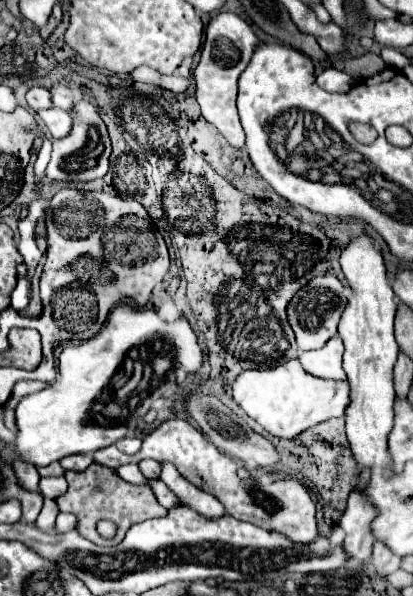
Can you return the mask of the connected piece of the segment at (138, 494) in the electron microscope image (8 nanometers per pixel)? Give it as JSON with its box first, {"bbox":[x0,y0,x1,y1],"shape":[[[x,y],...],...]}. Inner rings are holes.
{"bbox":[56,462,166,546],"shape":[[[94,462],[84,472],[67,471],[66,480],[68,480],[68,490],[66,490],[66,494],[62,494],[56,500],[56,504],[58,504],[60,512],[76,514],[78,516],[78,532],[98,546],[116,546],[118,542],[122,542],[126,530],[132,524],[138,524],[138,522],[144,522],[148,518],[158,518],[158,516],[166,514],[166,508],[158,504],[158,500],[154,498],[154,492],[148,486],[130,484],[102,464]],[[100,520],[114,522],[118,526],[118,534],[110,540],[102,538],[96,532],[96,524]]]}

